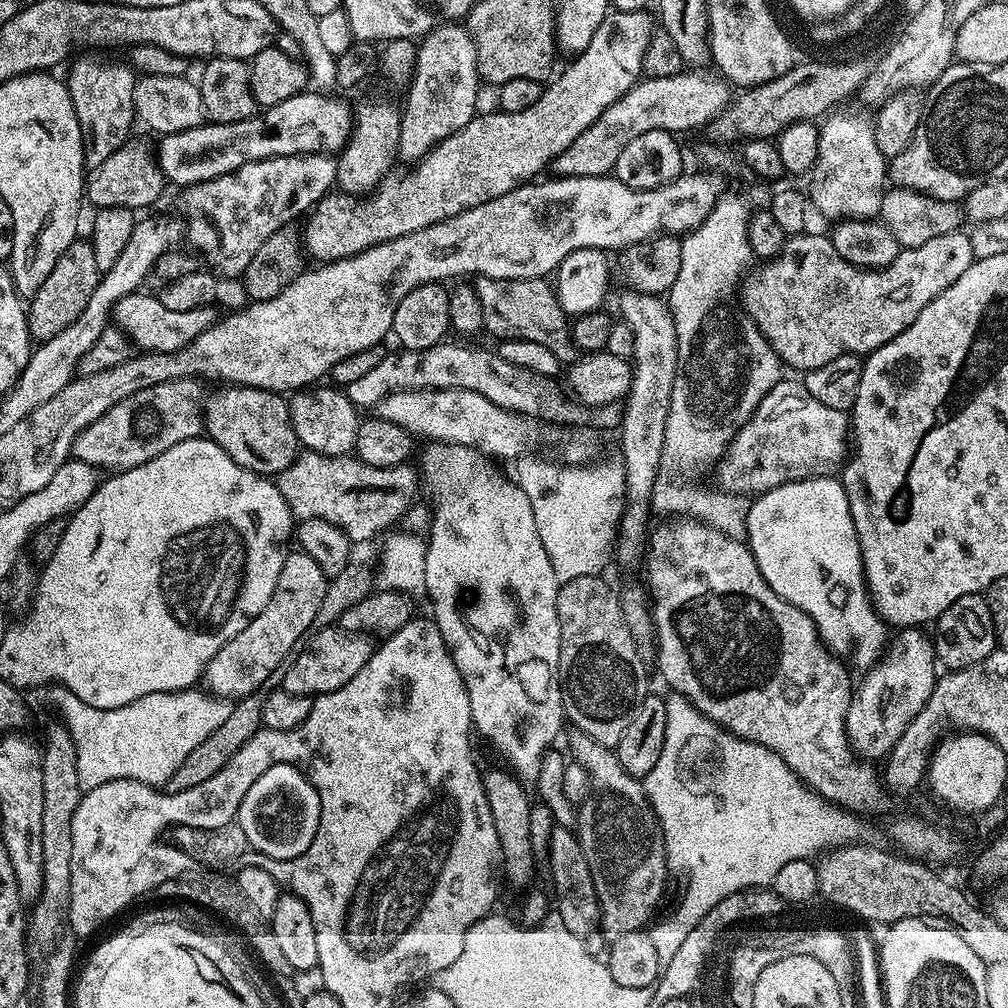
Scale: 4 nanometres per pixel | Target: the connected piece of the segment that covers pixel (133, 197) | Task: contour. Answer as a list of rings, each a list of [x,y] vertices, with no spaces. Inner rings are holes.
[[[129,138],[129,140],[118,150],[114,150],[114,154],[110,154],[110,158],[106,158],[106,162],[102,162],[102,166],[91,169],[86,176],[86,200],[89,205],[93,204],[93,209],[101,208],[131,208],[133,210],[141,210],[140,208],[148,208],[160,196],[160,191],[166,188],[164,173],[160,171],[160,162],[157,153],[144,140],[136,140],[137,138]]]

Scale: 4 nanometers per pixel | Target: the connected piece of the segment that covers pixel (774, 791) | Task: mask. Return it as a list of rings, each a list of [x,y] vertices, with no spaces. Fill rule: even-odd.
[[[679,694],[669,695],[666,699],[666,742],[662,746],[662,758],[658,758],[658,763],[654,765],[654,770],[650,770],[650,774],[642,777],[642,783],[648,801],[652,803],[652,809],[660,820],[660,829],[664,831],[664,849],[668,852],[671,867],[681,868],[684,871],[684,893],[680,896],[680,905],[665,920],[657,919],[650,928],[661,965],[668,964],[670,958],[674,958],[678,946],[682,946],[682,941],[686,939],[686,934],[690,934],[690,930],[694,930],[694,926],[698,926],[698,922],[702,922],[702,918],[706,918],[708,912],[714,911],[719,904],[733,899],[737,895],[735,892],[740,892],[743,888],[760,888],[763,884],[764,887],[771,885],[774,874],[778,874],[778,870],[782,870],[786,862],[806,860],[825,850],[855,844],[863,837],[860,836],[864,832],[864,824],[860,821],[863,819],[813,792],[803,780],[796,777],[790,766],[786,766],[786,762],[782,762],[782,758],[778,758],[778,754],[774,754],[774,750],[766,750],[766,746],[743,740],[726,731],[720,724],[706,718],[706,714],[702,714],[686,697]]]

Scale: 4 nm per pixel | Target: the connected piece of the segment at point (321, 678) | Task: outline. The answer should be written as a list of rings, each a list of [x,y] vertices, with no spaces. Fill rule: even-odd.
[[[339,626],[321,628],[315,635],[295,653],[291,661],[292,669],[288,673],[287,671],[283,673],[285,676],[282,687],[287,692],[305,694],[332,692],[336,688],[346,686],[346,682],[350,682],[350,678],[354,678],[354,674],[358,674],[358,670],[362,670],[362,666],[370,662],[374,651],[374,643],[372,644],[374,640],[371,635],[357,634]]]

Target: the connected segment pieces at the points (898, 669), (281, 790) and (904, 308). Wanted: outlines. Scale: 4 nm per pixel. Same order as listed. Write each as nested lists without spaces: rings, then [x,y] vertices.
[[[919,627],[899,629],[884,655],[863,673],[864,681],[861,684],[859,681],[855,685],[852,701],[846,710],[846,734],[852,751],[865,761],[880,762],[887,757],[898,742],[898,738],[902,738],[906,726],[910,726],[910,722],[914,722],[914,718],[918,718],[918,710],[922,710],[922,706],[926,706],[926,702],[934,690],[938,679],[936,646],[933,637],[929,633],[927,636],[924,632],[927,631],[921,630]]]
[[[275,764],[260,775],[237,808],[236,824],[244,830],[247,845],[277,863],[304,854],[320,831],[318,792],[294,764]]]
[[[808,230],[801,235],[789,235],[779,255],[769,259],[761,272],[753,271],[743,281],[742,306],[781,361],[787,367],[789,364],[806,373],[818,366],[826,366],[826,362],[842,354],[870,353],[902,334],[902,330],[906,330],[910,322],[914,322],[914,318],[918,318],[918,314],[922,314],[922,310],[946,290],[946,286],[954,286],[954,282],[962,278],[973,259],[968,232],[957,230],[930,238],[930,242],[922,246],[903,249],[885,268],[856,268],[834,250],[827,235],[815,236],[812,230]]]

